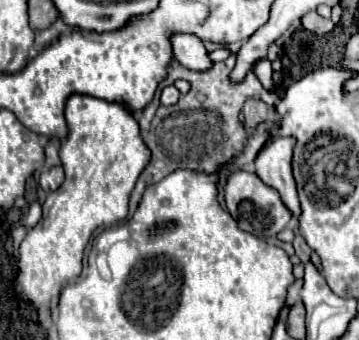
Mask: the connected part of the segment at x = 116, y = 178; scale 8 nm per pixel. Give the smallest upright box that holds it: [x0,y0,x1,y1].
[16,93,150,309]

